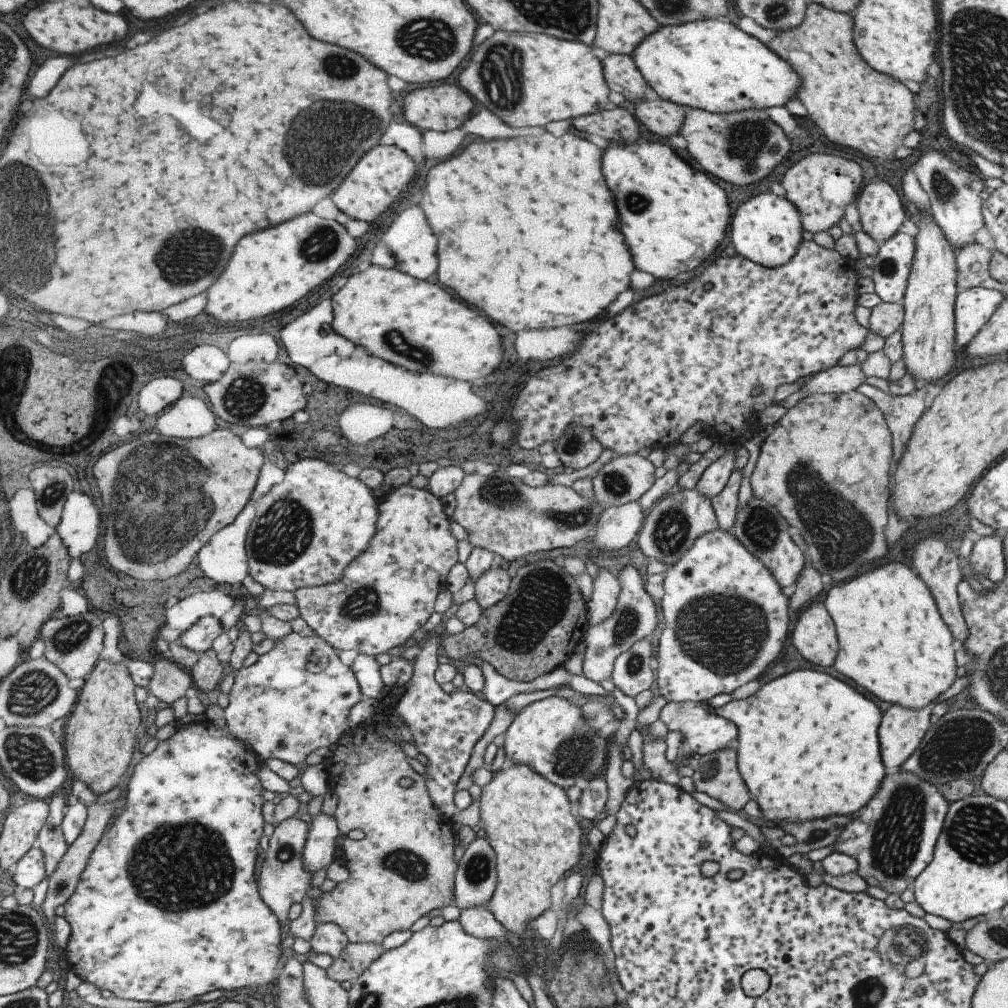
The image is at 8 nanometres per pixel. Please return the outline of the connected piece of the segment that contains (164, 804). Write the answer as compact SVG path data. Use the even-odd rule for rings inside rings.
M208 718L175 730L174 735L159 742L150 754L140 756L128 784L124 810L97 845L81 875L75 894L65 904L64 918L72 930L63 953L69 968L73 968L79 978L94 984L98 990L107 989L119 998L165 1004L200 997L211 991L225 993L250 988L255 992L271 990L273 986L277 986L277 966L282 953L281 921L261 896L258 872L255 872L259 842L265 834L265 788L259 780L259 766L262 762L254 748L249 747L230 728L219 728L208 721Z

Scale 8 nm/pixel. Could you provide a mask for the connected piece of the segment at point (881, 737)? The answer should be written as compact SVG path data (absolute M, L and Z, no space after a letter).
M966 672L963 676L956 677L953 681L953 684L943 692L939 694L935 700L929 702L927 706L924 706L919 710L909 710L905 707L900 707L897 705L890 705L883 713L877 729L877 738L878 738L878 747L880 752L880 757L883 763L884 768L887 772L892 770L897 770L898 766L901 766L923 738L923 734L928 729L929 724L929 715L931 708L943 700L947 700L952 696L958 694L965 687L969 685L971 680L971 673Z

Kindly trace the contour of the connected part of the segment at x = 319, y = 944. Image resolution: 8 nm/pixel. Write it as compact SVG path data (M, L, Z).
M316 922L309 950L314 954L327 954L336 959L349 943L348 935L337 923Z

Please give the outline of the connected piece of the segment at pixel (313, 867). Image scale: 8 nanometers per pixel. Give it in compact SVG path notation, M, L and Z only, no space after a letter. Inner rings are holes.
M319 811L311 825L311 834L304 850L304 866L306 870L317 872L333 862L337 840L342 832L335 814Z

